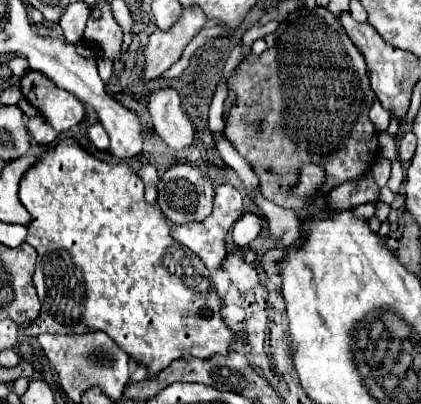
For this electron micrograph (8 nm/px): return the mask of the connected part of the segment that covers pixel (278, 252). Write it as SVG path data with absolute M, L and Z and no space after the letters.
M282 249L268 250L260 261L260 266L266 273L267 277L272 281L275 286L280 286L282 280L278 274L278 268L276 268L276 262L280 258L284 257L284 251Z

